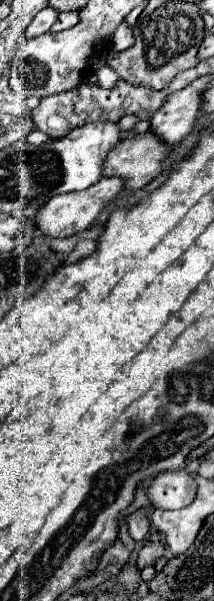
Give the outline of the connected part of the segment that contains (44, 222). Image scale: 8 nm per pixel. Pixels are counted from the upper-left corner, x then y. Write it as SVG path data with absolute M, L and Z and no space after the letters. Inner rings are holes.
M111 176L111 178L101 178L93 188L87 188L83 192L69 192L63 196L53 196L45 206L39 208L39 214L35 216L37 228L53 238L67 238L77 232L83 232L91 228L97 220L97 216L105 210L105 204L115 202L119 192L123 190L123 180Z

